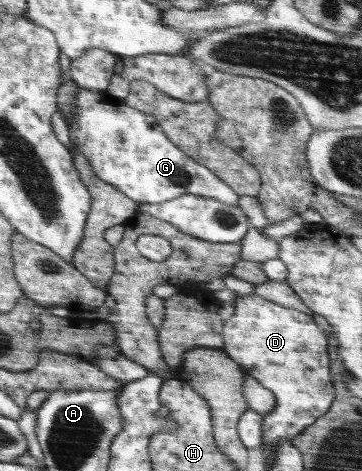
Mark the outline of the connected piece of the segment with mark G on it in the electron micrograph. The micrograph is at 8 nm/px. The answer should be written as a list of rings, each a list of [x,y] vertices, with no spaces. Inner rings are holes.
[[[78,87],[76,103],[74,103],[74,117],[68,127],[70,141],[77,150],[84,153],[97,177],[124,192],[129,199],[136,200],[137,204],[141,202],[161,203],[181,195],[193,194],[240,207],[238,201],[240,201],[241,195],[233,191],[233,188],[229,187],[229,184],[225,183],[211,169],[206,168],[204,164],[197,163],[182,149],[171,143],[154,115],[131,107],[125,103],[124,99],[111,95],[107,89],[91,91]]]

